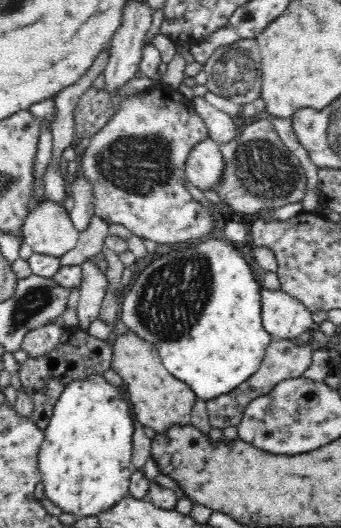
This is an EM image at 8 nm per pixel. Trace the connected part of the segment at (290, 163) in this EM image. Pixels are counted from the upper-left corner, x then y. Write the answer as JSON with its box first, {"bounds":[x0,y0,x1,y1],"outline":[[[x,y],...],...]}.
{"bounds":[213,117,307,214],"outline":[[[263,117],[250,126],[243,126],[231,143],[219,144],[225,169],[221,185],[213,192],[223,204],[241,214],[276,209],[291,203],[301,203],[307,194],[307,176],[301,162],[279,138],[271,121]]]}

